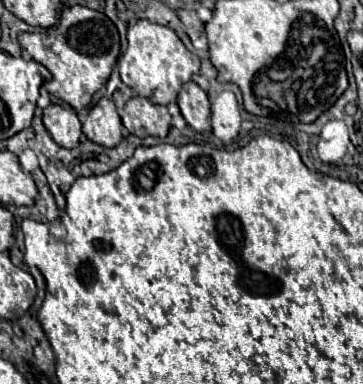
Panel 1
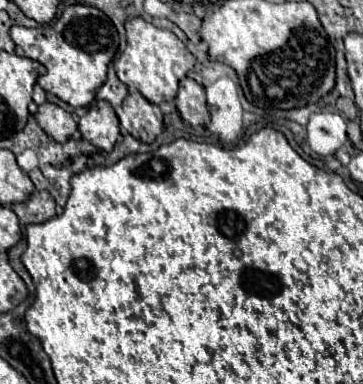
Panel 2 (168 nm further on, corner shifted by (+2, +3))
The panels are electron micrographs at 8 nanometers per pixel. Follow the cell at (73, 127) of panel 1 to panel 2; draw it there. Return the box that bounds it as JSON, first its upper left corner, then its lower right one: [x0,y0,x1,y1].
[35,102,77,142]

